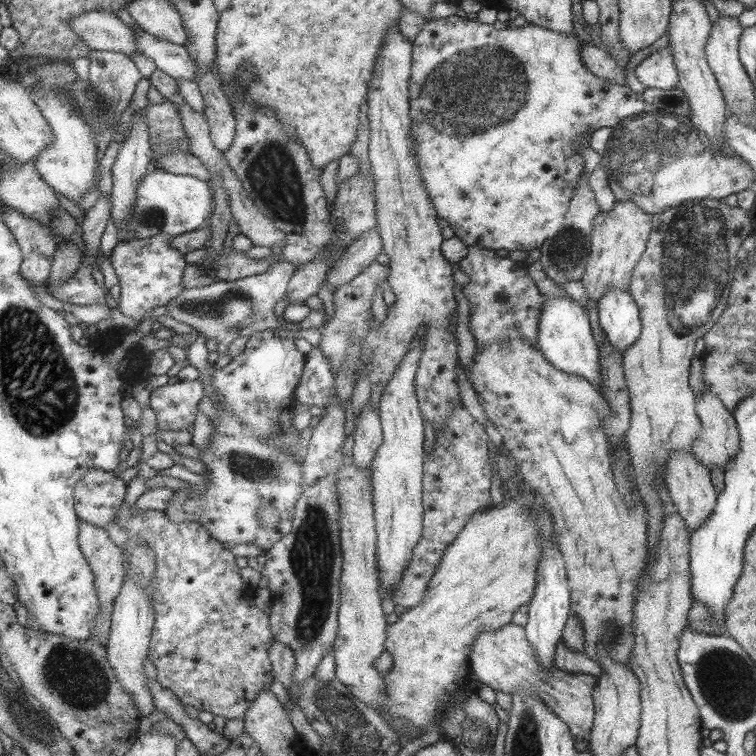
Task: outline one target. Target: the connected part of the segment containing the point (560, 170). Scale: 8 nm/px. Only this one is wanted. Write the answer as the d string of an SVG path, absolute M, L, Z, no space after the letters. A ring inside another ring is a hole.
M450 15L446 18L432 18L413 40L413 70L409 78L409 102L412 107L413 146L416 146L417 165L420 166L421 177L424 178L425 189L429 191L437 217L444 218L461 238L466 246L480 245L487 249L523 250L529 253L540 248L549 237L556 236L563 230L568 203L572 200L575 188L582 174L584 157L576 153L579 148L586 148L590 142L590 134L598 128L614 128L623 118L641 113L647 106L642 93L632 92L627 85L616 85L598 78L592 71L586 70L582 60L581 43L575 36L560 34L548 27L534 26L527 23L522 27L510 26L505 30L496 29L494 25L469 20L466 17ZM582 139L581 144L575 144Z

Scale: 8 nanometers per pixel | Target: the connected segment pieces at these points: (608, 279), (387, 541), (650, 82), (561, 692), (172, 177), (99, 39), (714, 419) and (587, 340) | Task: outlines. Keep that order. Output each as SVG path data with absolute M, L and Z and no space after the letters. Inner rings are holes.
M617 200L608 212L600 212L594 218L591 253L585 265L584 277L580 280L588 293L587 302L591 299L598 304L609 293L610 288L629 291L634 268L646 250L646 242L652 232L653 215L642 210L633 200Z
M417 338L394 372L392 380L383 388L379 412L383 439L371 464L373 505L376 507L378 529L379 580L385 585L389 596L412 561L424 528L424 422L420 418L419 399L416 398L416 370L420 368L425 346L424 338Z
M669 48L658 49L636 66L636 78L645 88L670 90L677 87L677 68L674 67L673 54Z
M510 622L498 630L487 630L478 635L472 649L472 673L475 682L487 684L492 690L500 690L506 694L529 692L541 698L558 718L568 723L574 738L586 739L586 735L592 732L596 716L593 694L598 678L588 673L563 671L556 665L552 669L542 666L537 650L534 650L525 633L525 627Z
M160 168L150 169L137 184L137 197L135 198L131 213L125 218L125 230L133 232L136 239L150 238L158 234L176 236L200 229L212 212L212 197L206 180L183 174L170 174Z
M93 10L79 14L69 22L89 49L121 52L130 56L137 52L137 39L132 29L114 13L105 10Z
M706 389L697 397L698 416L701 419L704 433L693 442L691 452L707 467L725 466L740 453L740 430L725 404Z
M546 296L546 306L542 310L540 336L537 347L558 369L568 374L589 379L598 390L604 389L601 374L600 348L592 335L592 328L585 308L570 298Z

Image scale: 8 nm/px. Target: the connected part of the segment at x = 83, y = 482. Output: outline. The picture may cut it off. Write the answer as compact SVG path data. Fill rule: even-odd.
M92 469L77 482L75 502L79 519L106 528L114 521L126 496L127 479Z

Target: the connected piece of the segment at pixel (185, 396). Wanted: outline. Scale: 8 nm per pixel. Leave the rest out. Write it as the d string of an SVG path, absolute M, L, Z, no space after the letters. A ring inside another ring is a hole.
M198 379L154 388L150 394L150 406L156 412L157 428L178 431L193 428L198 405L204 396L204 385Z

